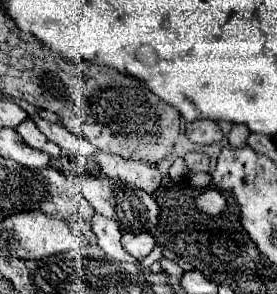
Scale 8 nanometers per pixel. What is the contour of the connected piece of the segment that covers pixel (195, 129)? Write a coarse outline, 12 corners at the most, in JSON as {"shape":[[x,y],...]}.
{"shape":[[214,120],[186,124],[186,136],[194,144],[222,140],[222,130]]}

